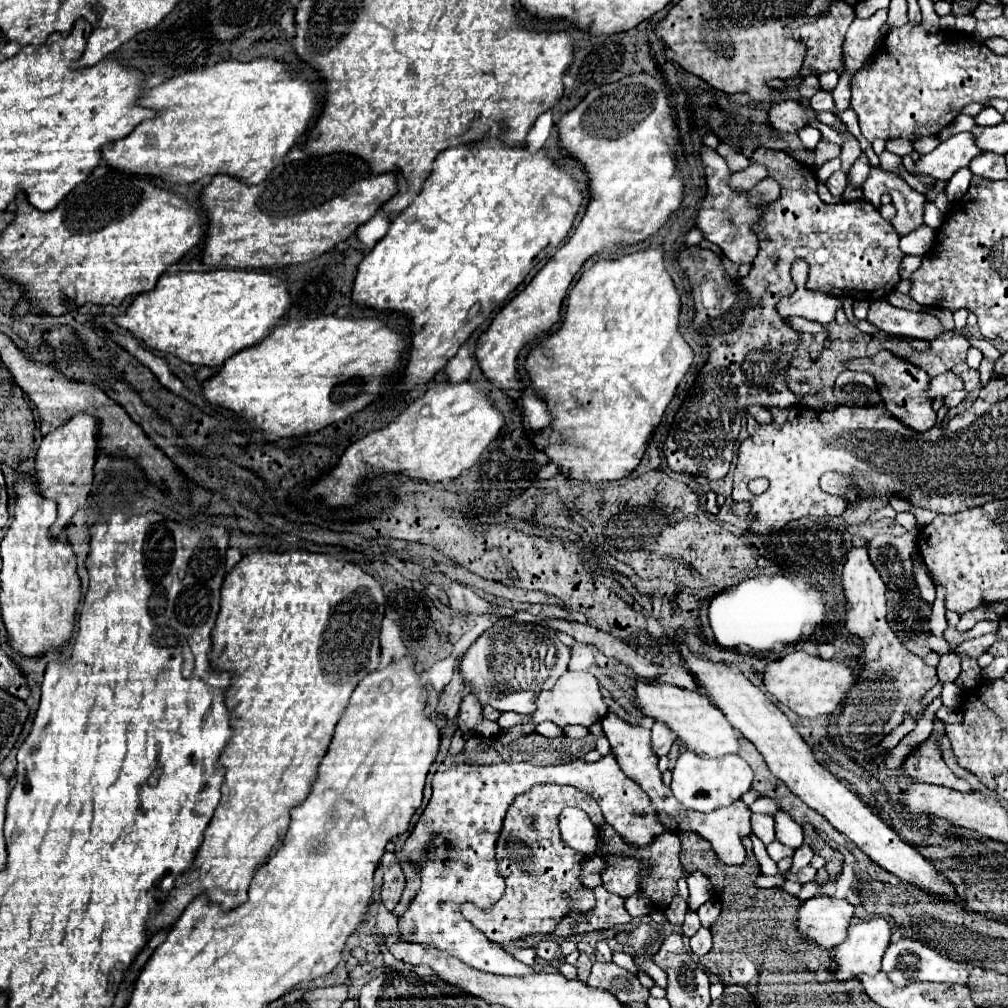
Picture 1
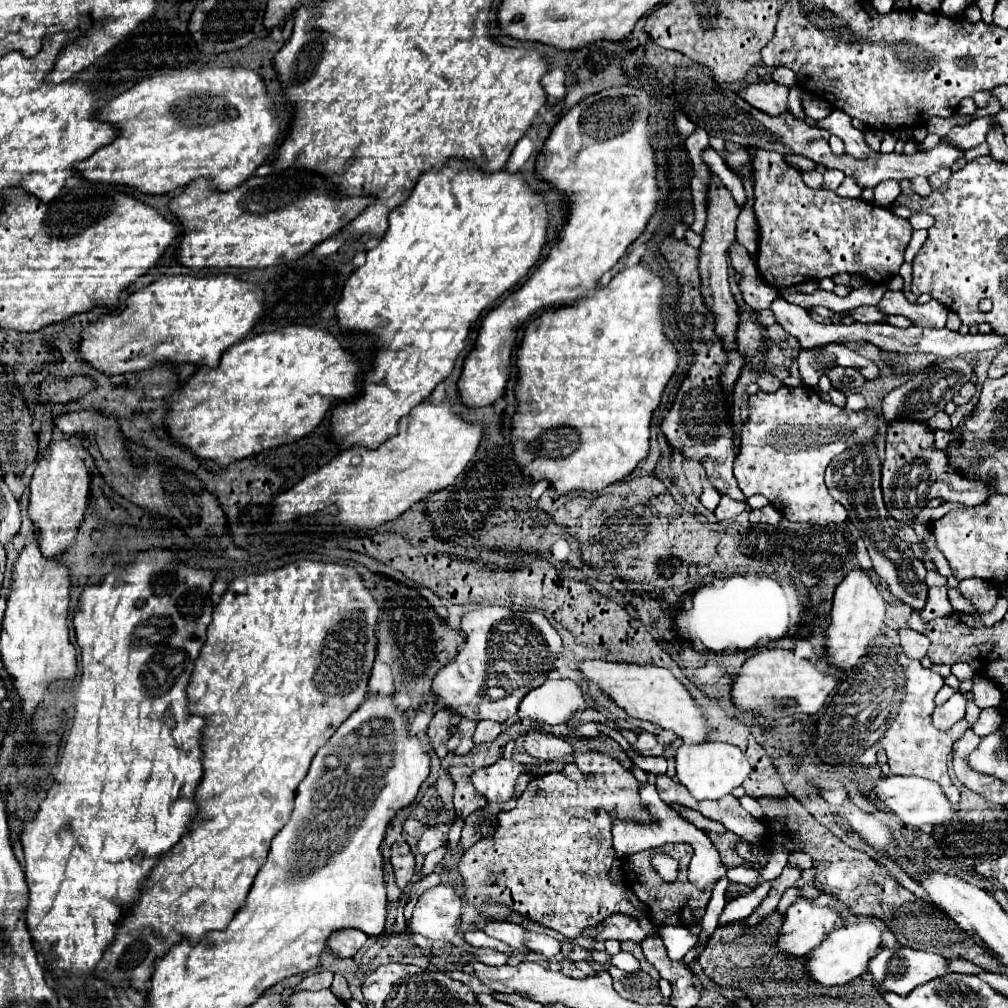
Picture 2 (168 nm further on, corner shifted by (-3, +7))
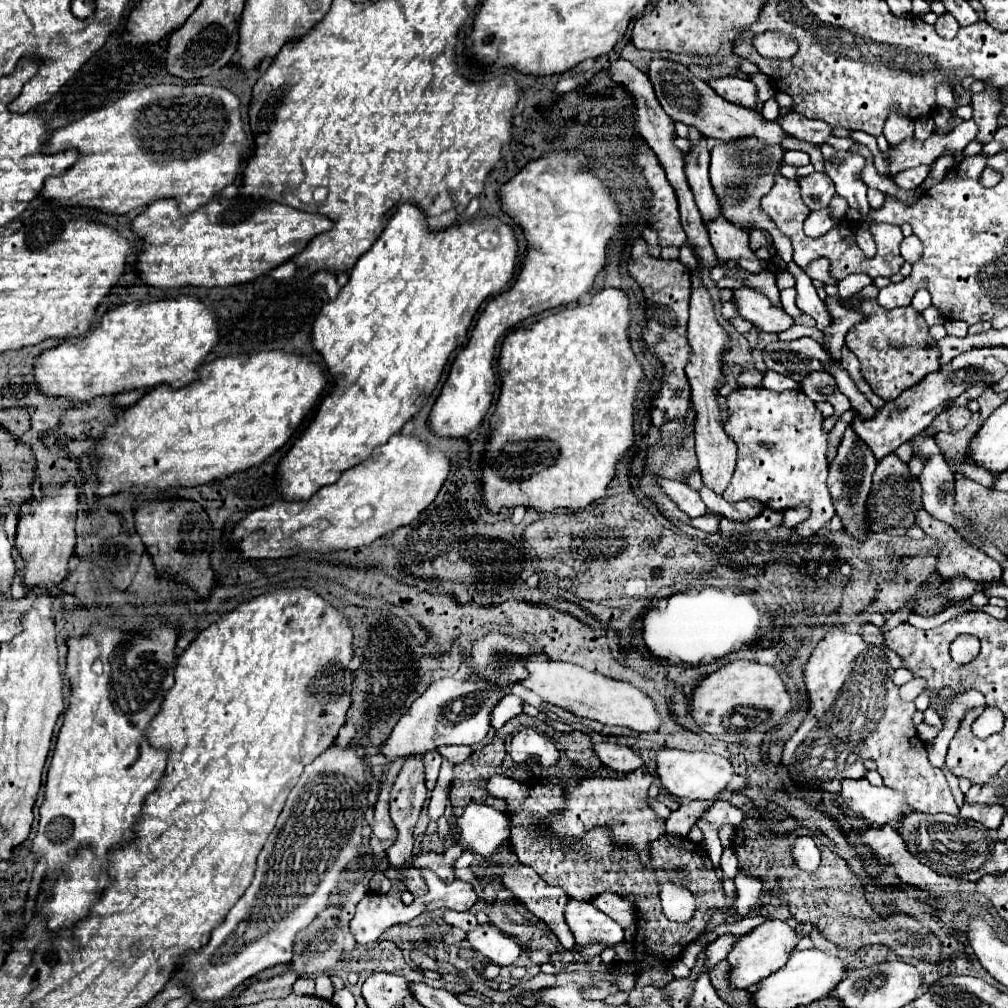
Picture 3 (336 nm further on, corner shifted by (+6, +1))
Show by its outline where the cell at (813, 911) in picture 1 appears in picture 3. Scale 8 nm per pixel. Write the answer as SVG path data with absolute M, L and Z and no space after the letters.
M767 919L763 925L755 927L727 955L727 961L731 963L731 983L733 983L733 987L749 989L749 987L757 985L761 979L779 971L787 963L789 955L793 953L793 949L797 947L797 943L801 939L803 939L803 933L797 931L795 927L789 927L789 923L781 921L781 919Z

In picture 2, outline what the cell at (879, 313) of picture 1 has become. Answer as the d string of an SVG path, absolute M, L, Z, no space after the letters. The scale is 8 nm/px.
M858 307L858 309L852 309L846 315L852 317L854 321L858 321L858 323L882 323L886 319L886 315L880 313L878 307Z

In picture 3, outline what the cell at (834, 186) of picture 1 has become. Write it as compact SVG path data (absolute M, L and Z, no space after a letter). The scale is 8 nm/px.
M815 171L807 177L801 177L799 185L801 185L801 197L811 211L827 207L835 195L835 183L825 173Z

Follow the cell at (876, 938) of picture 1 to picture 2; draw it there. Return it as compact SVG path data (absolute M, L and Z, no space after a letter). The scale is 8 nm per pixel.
M856 923L848 927L838 927L834 933L830 933L816 949L812 949L806 957L806 971L808 977L822 987L832 985L846 985L866 973L866 965L870 957L874 957L880 951L880 937L882 933L874 923Z

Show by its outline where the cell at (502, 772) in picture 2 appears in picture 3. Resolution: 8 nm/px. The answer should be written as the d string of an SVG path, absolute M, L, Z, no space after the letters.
M501 775L489 777L489 781L485 781L485 791L487 795L505 801L505 809L509 811L509 815L515 815L515 811L521 811L521 803L529 797L529 785Z

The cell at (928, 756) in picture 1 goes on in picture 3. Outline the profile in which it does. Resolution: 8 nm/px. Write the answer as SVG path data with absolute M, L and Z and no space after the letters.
M833 623L827 625L825 637L815 645L807 667L805 667L805 687L811 697L811 709L797 729L797 733L785 743L783 765L789 769L789 775L797 783L819 785L827 791L839 791L843 779L861 779L867 769L865 761L875 759L877 771L883 777L883 783L891 789L907 793L909 803L921 813L951 813L959 815L959 807L953 801L951 789L947 785L945 773L929 763L927 747L917 737L917 729L913 723L915 701L903 701L899 697L899 687L893 683L895 669L889 665L889 657L883 649L865 643L861 635L847 633L845 625Z

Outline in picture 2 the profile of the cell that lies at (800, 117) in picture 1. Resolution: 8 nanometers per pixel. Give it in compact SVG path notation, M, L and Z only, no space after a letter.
M760 81L754 85L748 85L746 89L738 91L738 95L748 101L752 107L776 115L776 113L784 113L786 111L786 101L788 101L788 87L778 85L774 81Z

